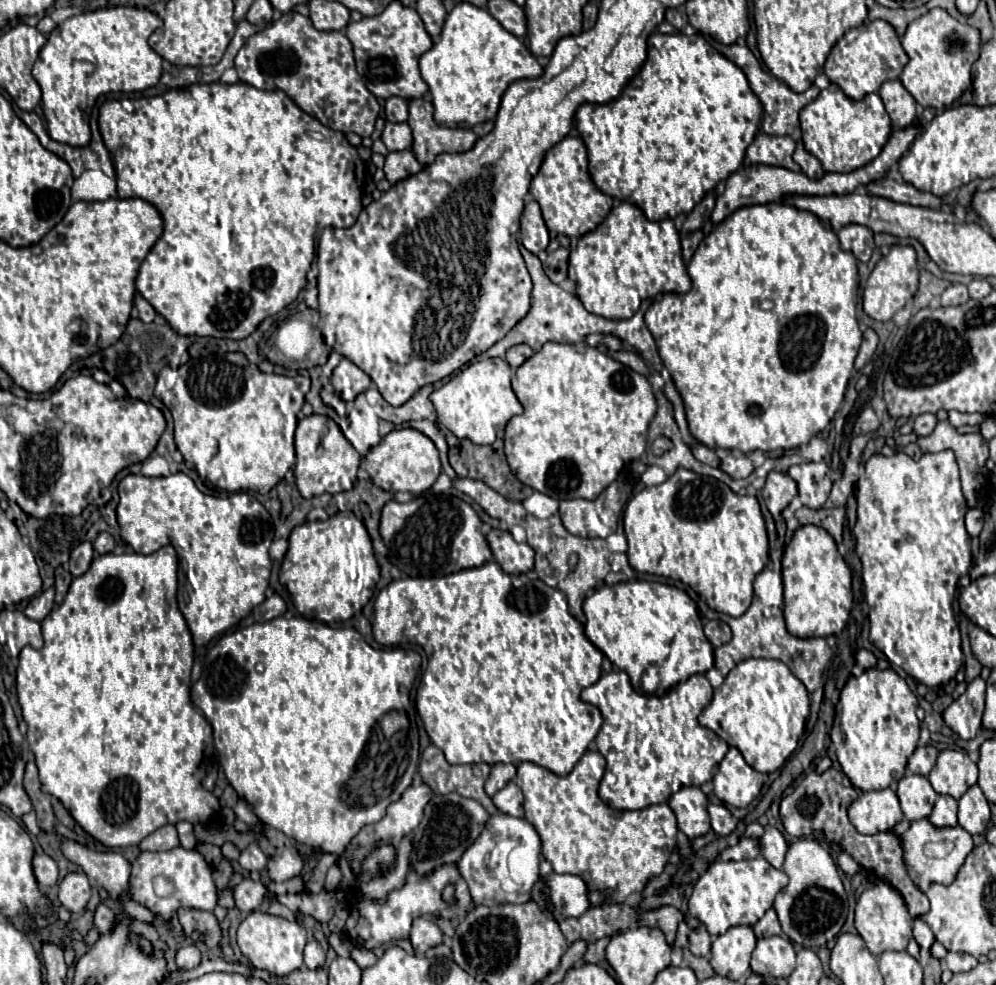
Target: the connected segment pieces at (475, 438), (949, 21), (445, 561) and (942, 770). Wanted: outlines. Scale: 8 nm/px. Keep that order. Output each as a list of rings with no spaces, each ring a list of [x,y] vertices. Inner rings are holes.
[[[500,357],[468,363],[446,385],[430,393],[430,401],[436,407],[438,421],[460,439],[466,437],[478,445],[494,443],[496,437],[504,433],[506,423],[514,415],[522,413],[522,405],[510,387],[510,379],[512,379],[512,369]]]
[[[930,9],[926,15],[914,19],[900,39],[908,55],[900,81],[908,93],[922,107],[944,109],[952,105],[970,87],[970,69],[980,55],[980,35],[974,27],[956,21],[944,9]]]
[[[424,493],[406,503],[388,501],[380,513],[380,535],[390,561],[408,577],[450,575],[452,571],[480,567],[480,563],[492,559],[480,525],[476,511],[454,495]]]
[[[944,749],[940,751],[928,779],[936,793],[946,793],[960,799],[968,787],[976,785],[978,767],[966,753]]]

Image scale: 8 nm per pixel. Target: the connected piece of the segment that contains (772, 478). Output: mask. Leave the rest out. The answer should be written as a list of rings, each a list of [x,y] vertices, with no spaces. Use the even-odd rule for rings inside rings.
[[[770,471],[766,477],[766,485],[762,489],[762,497],[766,501],[766,507],[772,515],[782,513],[782,509],[798,495],[796,483],[786,475],[778,471]]]

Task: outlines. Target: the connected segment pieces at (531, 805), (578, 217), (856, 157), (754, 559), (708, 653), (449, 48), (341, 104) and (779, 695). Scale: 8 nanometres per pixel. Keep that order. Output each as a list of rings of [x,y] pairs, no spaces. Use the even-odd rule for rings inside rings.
[[[592,749],[580,757],[580,761],[566,777],[554,775],[552,771],[536,763],[520,763],[518,775],[514,779],[514,783],[524,793],[523,808],[526,811],[526,821],[534,825],[542,841],[544,859],[560,875],[580,875],[590,889],[590,901],[594,905],[622,903],[630,893],[640,893],[650,881],[650,877],[662,873],[676,847],[678,833],[676,817],[668,805],[650,805],[640,811],[616,811],[608,807],[598,797],[598,783],[604,773],[604,767],[604,757]]]
[[[564,137],[546,153],[540,171],[532,179],[530,193],[542,209],[546,227],[566,237],[582,237],[596,229],[612,209],[612,197],[604,195],[588,177],[588,155],[578,137]]]
[[[834,83],[822,89],[820,95],[800,111],[800,129],[804,149],[818,157],[824,171],[836,173],[850,173],[870,163],[882,151],[892,133],[890,117],[878,93],[854,101]]]
[[[688,469],[676,471],[664,483],[644,487],[624,509],[624,532],[628,539],[628,561],[640,573],[670,577],[690,585],[710,609],[740,617],[754,597],[754,579],[769,559],[769,541],[764,517],[756,497],[736,495],[726,483],[698,475]]]
[[[626,581],[616,585],[602,585],[590,597],[584,599],[586,635],[588,639],[622,671],[628,673],[630,683],[636,691],[646,695],[664,695],[676,683],[684,683],[688,677],[706,673],[714,667],[714,649],[704,637],[702,621],[696,603],[686,591],[656,583],[656,581]]]
[[[472,3],[454,5],[454,9],[444,19],[440,39],[434,43],[430,51],[420,55],[418,63],[422,79],[426,81],[428,91],[432,95],[434,119],[444,127],[474,127],[488,119],[496,119],[500,99],[512,81],[534,79],[542,75],[542,65],[528,51],[526,43],[516,35],[508,33],[486,9],[480,9]]]
[[[290,11],[248,37],[234,59],[234,67],[240,81],[258,89],[268,89],[268,85],[282,89],[302,111],[334,131],[354,131],[360,137],[370,137],[374,131],[380,105],[356,73],[352,45],[342,31],[318,31],[308,17]],[[288,59],[290,65],[286,65]]]
[[[746,659],[724,677],[724,683],[714,691],[714,699],[700,713],[698,721],[730,747],[736,747],[750,767],[760,773],[772,773],[780,769],[798,747],[808,715],[808,691],[782,661]]]

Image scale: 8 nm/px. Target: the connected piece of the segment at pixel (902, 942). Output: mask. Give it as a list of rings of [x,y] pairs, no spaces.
[[[874,885],[866,889],[860,899],[856,901],[856,917],[854,925],[860,937],[866,941],[870,953],[880,955],[884,951],[904,951],[908,941],[912,939],[912,925],[914,919],[910,917],[902,897],[888,885]]]

